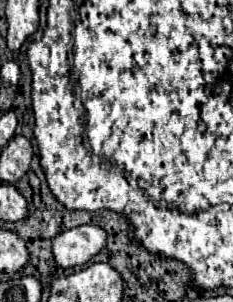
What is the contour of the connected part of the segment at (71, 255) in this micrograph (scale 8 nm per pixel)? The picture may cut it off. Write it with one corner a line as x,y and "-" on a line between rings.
80,225
54,239
54,259
60,267
86,265
106,245
106,231
96,225

